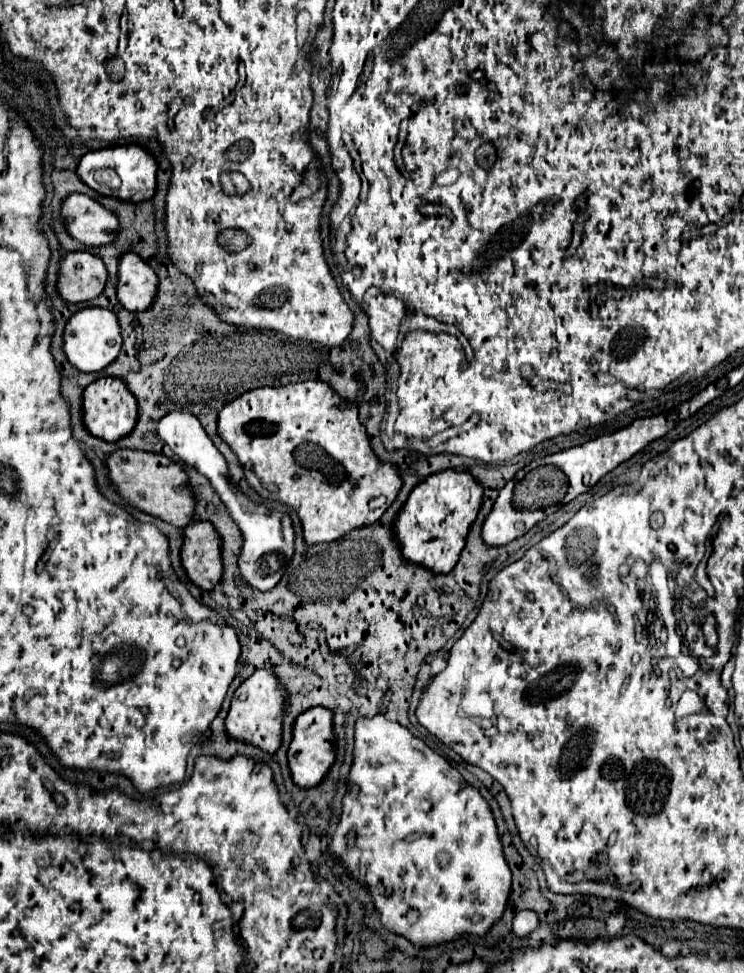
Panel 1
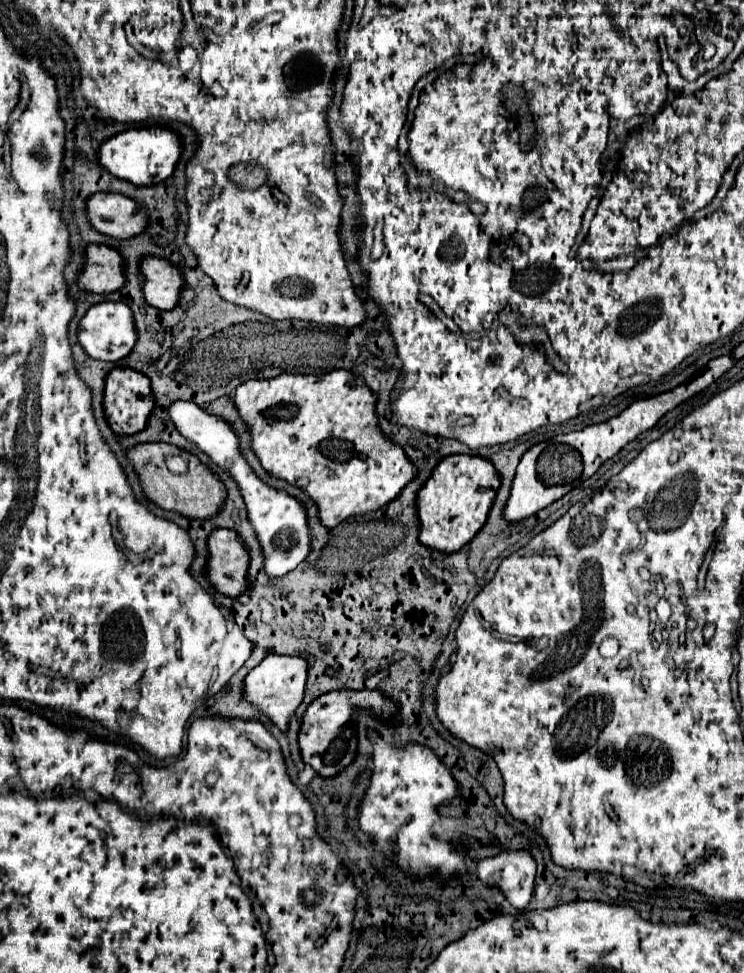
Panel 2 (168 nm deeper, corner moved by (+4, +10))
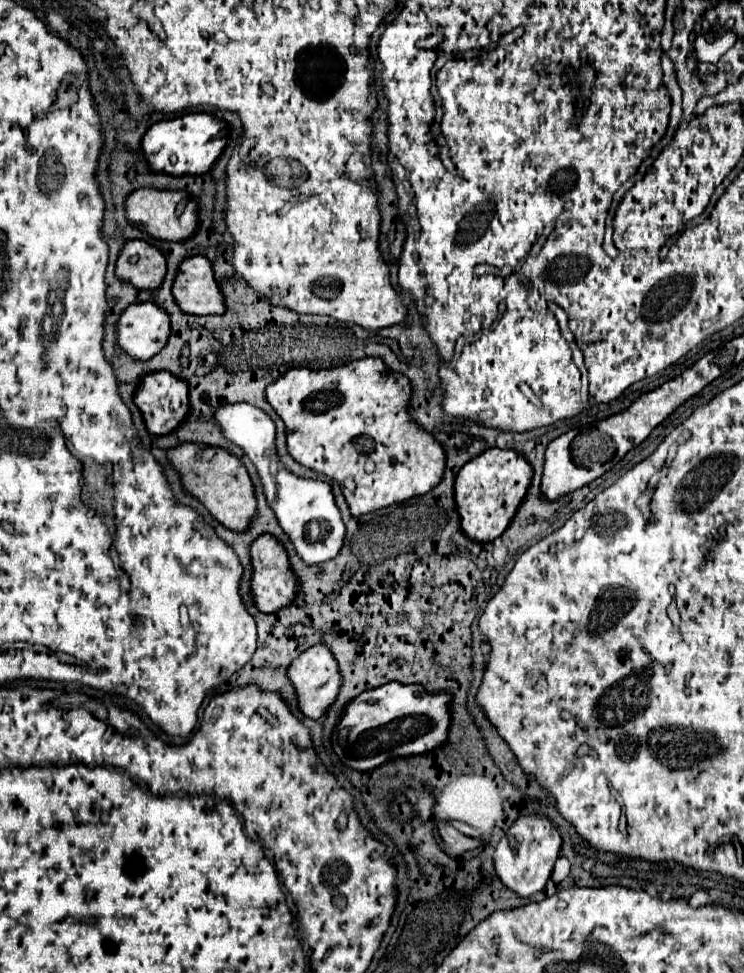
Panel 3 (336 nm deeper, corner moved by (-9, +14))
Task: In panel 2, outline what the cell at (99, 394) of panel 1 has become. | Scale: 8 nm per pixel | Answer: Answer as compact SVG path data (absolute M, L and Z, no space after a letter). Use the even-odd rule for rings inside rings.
M116 367L108 377L106 377L106 393L104 393L104 411L108 417L110 427L120 433L120 435L134 435L144 429L148 423L148 417L152 415L152 409L156 407L156 399L152 397L152 387L148 377L140 371Z

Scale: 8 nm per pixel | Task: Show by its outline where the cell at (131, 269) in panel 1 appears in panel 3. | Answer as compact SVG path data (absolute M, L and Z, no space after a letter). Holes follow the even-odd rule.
M197 255L181 261L173 283L173 299L181 311L191 315L225 313L223 297L207 257Z

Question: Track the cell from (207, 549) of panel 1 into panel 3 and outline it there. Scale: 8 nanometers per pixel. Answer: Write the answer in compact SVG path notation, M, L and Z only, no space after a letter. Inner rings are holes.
M259 535L251 545L249 545L249 557L251 557L251 599L255 607L263 613L275 613L277 609L289 605L297 593L297 579L291 573L287 553L281 549L281 543L273 539L271 535Z

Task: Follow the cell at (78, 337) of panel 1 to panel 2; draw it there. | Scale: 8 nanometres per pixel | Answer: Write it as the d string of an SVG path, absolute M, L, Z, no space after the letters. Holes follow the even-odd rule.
M106 301L106 303L98 303L98 305L90 307L88 313L84 315L84 319L80 321L78 339L92 359L112 361L112 363L124 359L136 345L136 325L134 325L132 309L128 309L128 305L122 301L118 301L118 303Z

